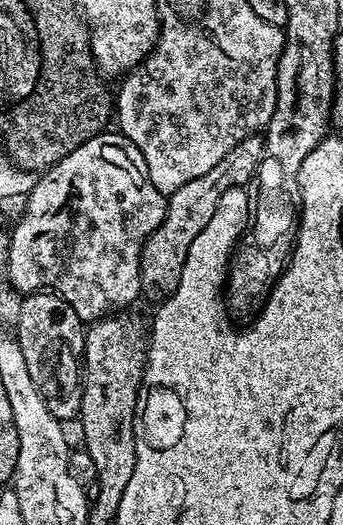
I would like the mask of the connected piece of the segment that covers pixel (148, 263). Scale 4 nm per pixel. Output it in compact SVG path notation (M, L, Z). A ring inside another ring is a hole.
M255 133L240 141L229 150L224 157L213 162L204 177L198 177L173 191L167 198L165 219L146 239L141 253L141 279L143 286L150 287L156 277L177 277L182 275L184 261L187 260L189 245L196 239L197 234L208 225L216 211L220 196L228 189L245 188L258 174L258 167L262 163L264 154L264 139L261 134Z

